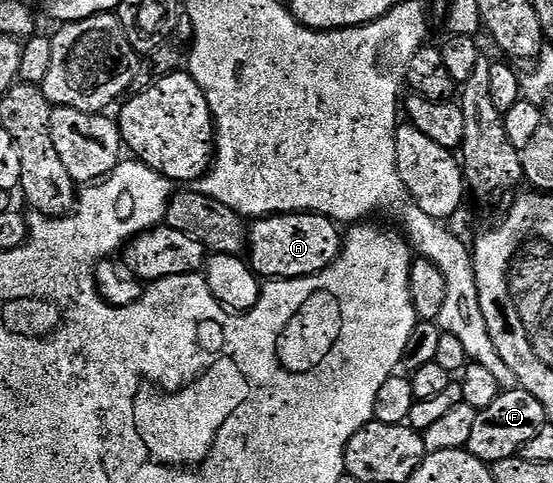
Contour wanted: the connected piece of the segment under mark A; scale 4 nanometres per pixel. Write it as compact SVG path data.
M285 212L255 219L248 228L248 263L259 277L267 281L315 276L342 252L344 236L338 231L340 228L335 221L317 216L315 212Z

